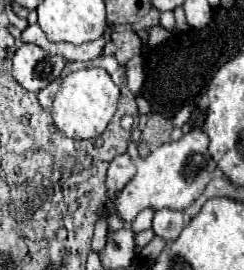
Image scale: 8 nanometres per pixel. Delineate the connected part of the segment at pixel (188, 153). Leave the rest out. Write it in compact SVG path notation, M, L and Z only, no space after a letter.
M191 130L191 132L183 134L177 142L167 142L167 144L159 146L155 152L151 152L143 160L143 158L139 158L136 151L136 142L129 142L127 153L135 163L137 172L135 172L133 180L117 194L117 200L105 204L109 214L117 208L117 212L123 220L133 222L135 216L147 206L151 206L155 210L161 210L161 208L185 210L187 206L191 206L203 194L205 186L209 184L209 180L213 178L213 174L217 170L215 160L207 152L207 144L209 144L209 138L203 130Z

